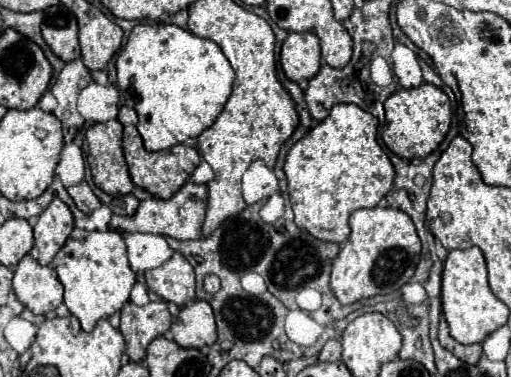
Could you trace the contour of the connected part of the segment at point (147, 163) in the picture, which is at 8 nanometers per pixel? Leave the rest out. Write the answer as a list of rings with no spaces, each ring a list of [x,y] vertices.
[[[122,107],[120,111],[120,117],[118,117],[124,125],[124,137],[122,137],[122,147],[124,147],[124,157],[126,157],[126,163],[128,163],[128,171],[130,171],[130,177],[134,181],[136,187],[142,187],[144,191],[148,191],[150,195],[154,197],[160,197],[160,199],[170,199],[188,179],[190,175],[194,173],[194,169],[198,167],[200,163],[200,155],[194,147],[188,147],[188,145],[174,145],[172,149],[166,149],[166,151],[160,151],[160,153],[148,153],[142,145],[142,137],[136,129],[136,125],[132,123],[134,119],[134,109],[130,107]]]

